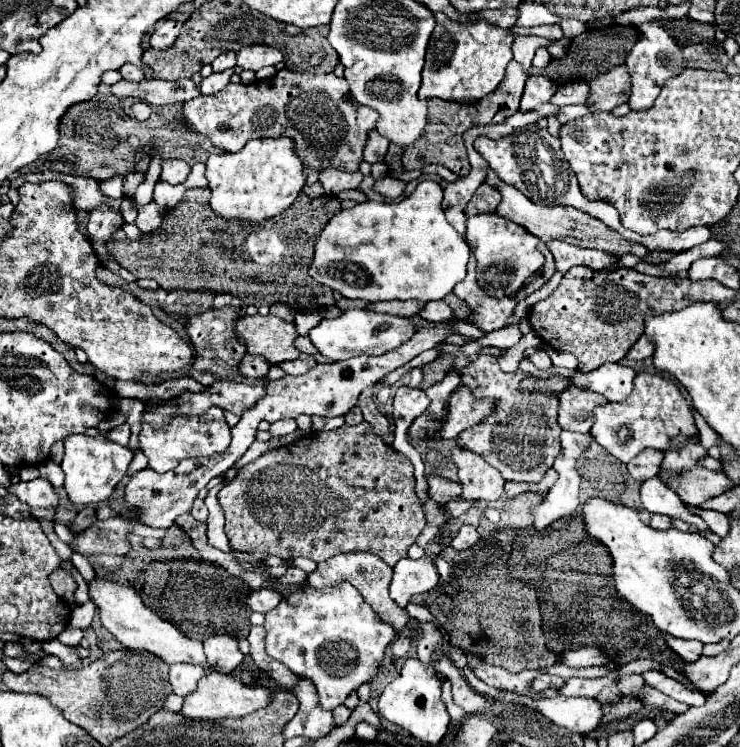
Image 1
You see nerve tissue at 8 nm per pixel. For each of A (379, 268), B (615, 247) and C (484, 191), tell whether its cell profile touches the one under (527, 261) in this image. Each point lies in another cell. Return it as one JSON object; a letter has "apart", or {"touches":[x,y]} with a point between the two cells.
{"A":{"touches":[468,244]},"B":{"touches":[518,224]},"C":{"touches":[481,212]}}

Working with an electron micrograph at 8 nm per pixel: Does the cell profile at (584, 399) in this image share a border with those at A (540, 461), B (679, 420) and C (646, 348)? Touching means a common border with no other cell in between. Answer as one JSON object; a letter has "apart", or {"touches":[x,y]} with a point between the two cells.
{"A":{"touches":[557,414]},"B":{"touches":[593,416]},"C":"apart"}

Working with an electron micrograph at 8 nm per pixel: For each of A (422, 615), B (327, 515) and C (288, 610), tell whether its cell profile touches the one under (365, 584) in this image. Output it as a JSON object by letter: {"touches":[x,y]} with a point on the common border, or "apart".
{"A":{"touches":[409,614]},"B":{"touches":[360,551]},"C":{"touches":[361,597]}}

